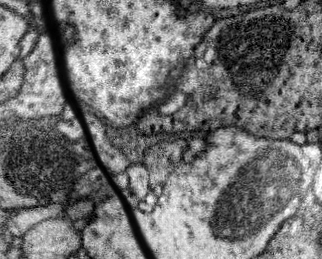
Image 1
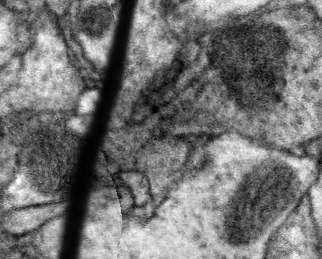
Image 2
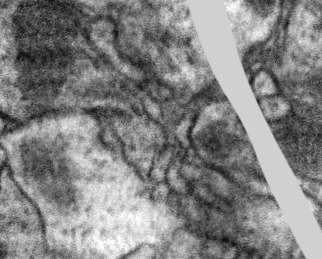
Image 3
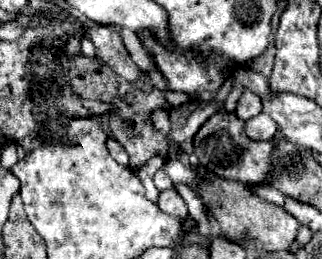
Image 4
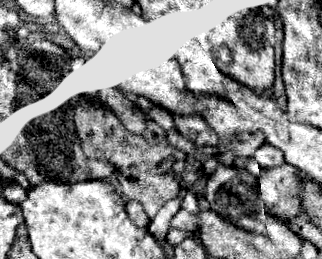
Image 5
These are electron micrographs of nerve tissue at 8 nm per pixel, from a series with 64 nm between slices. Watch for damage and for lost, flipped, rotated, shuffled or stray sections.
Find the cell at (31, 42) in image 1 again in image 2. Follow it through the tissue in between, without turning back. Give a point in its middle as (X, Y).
(24, 31)

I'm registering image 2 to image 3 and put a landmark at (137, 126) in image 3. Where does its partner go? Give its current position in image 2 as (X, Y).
(164, 152)

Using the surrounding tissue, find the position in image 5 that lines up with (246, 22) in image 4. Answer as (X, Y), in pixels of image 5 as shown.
(249, 49)

